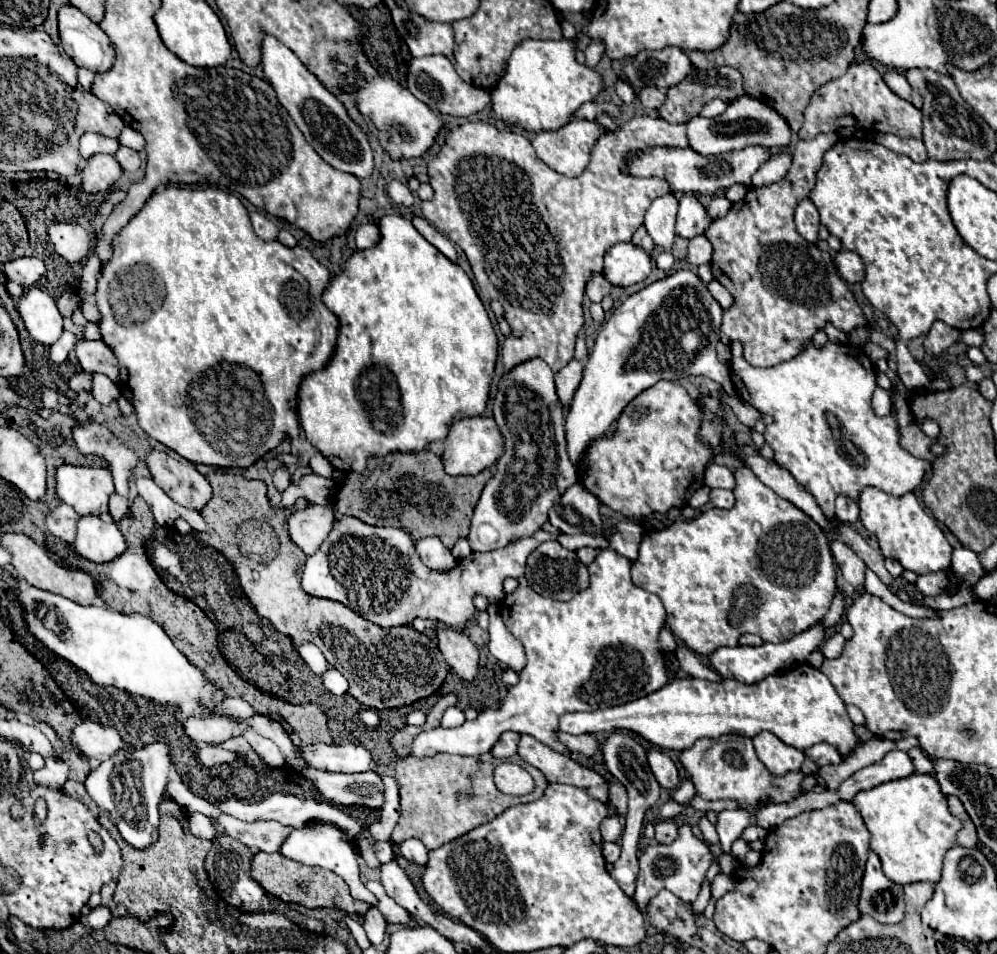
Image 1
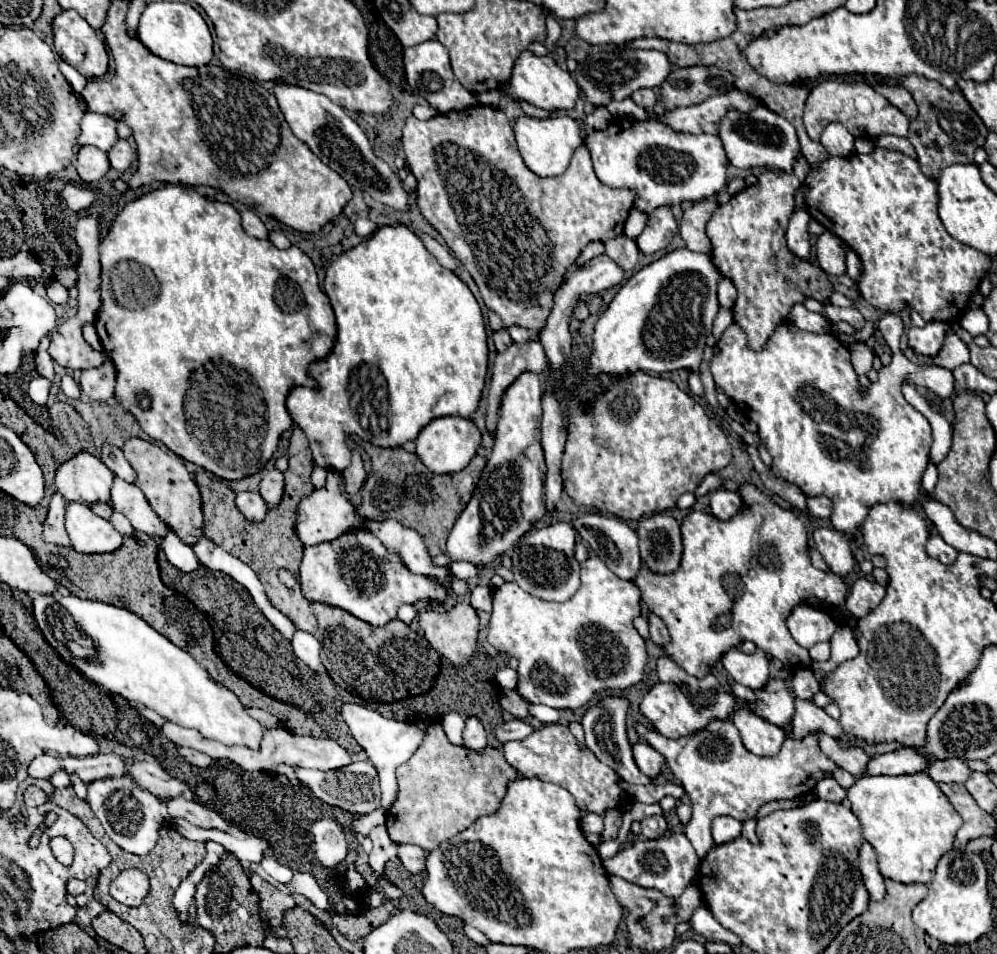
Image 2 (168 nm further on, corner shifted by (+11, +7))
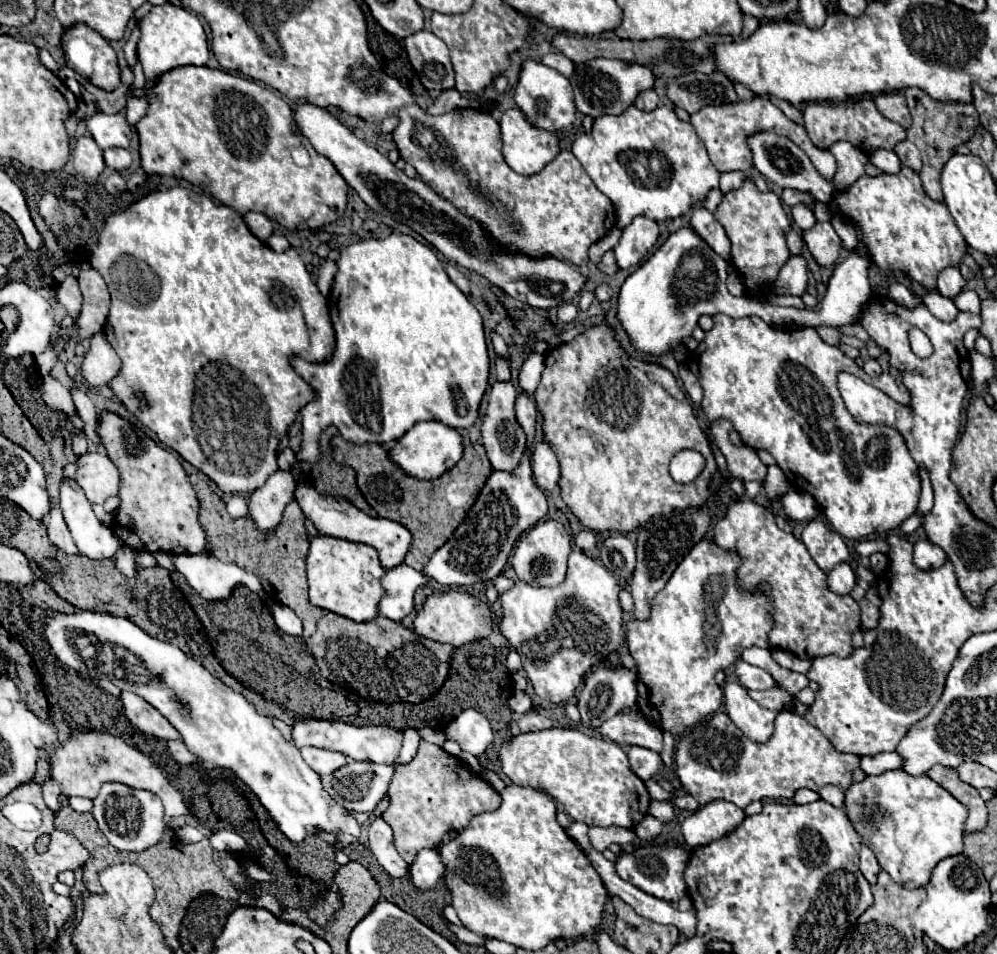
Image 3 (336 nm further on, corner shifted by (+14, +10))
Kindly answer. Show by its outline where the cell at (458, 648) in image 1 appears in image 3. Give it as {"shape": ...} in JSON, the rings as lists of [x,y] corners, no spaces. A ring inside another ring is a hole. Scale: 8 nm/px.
{"shape":[[[451,589],[447,593],[429,595],[425,599],[423,607],[417,611],[413,625],[421,637],[433,639],[437,643],[449,643],[453,647],[461,647],[465,643],[471,643],[475,639],[485,639],[491,635],[493,613],[491,613],[489,605],[483,603],[479,597],[475,597],[467,591]]]}

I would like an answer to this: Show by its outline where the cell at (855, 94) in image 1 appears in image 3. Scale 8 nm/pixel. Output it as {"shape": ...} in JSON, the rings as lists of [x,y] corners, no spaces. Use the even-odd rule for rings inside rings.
{"shape":[[[849,99],[847,103],[807,103],[803,109],[803,121],[807,135],[819,149],[829,149],[837,141],[849,141],[853,147],[869,155],[869,151],[877,149],[893,151],[895,145],[905,139],[905,129],[883,117],[871,99]]]}

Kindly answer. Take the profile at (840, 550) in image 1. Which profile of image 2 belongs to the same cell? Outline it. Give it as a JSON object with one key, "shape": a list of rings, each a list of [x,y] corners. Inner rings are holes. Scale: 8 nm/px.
{"shape":[[[818,528],[814,532],[814,544],[834,574],[846,576],[852,572],[856,560],[842,532],[834,528]]]}

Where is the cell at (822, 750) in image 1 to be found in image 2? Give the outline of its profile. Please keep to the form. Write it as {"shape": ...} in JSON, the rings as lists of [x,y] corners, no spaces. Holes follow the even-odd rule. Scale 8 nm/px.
{"shape":[[[822,732],[818,734],[818,746],[832,762],[836,762],[840,768],[848,770],[856,778],[864,772],[864,764],[870,760],[870,756],[860,748],[842,748],[834,738]]]}

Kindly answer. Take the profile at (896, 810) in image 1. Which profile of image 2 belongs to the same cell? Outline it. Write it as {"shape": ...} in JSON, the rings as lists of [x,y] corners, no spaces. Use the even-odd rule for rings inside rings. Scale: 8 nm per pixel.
{"shape":[[[926,772],[904,774],[904,776],[860,776],[856,784],[848,788],[846,798],[850,802],[850,810],[858,816],[862,824],[862,836],[876,850],[880,874],[884,878],[904,882],[904,884],[910,884],[910,882],[928,884],[932,880],[936,862],[944,852],[948,852],[954,846],[956,830],[962,824],[960,814],[952,808],[944,792]]]}

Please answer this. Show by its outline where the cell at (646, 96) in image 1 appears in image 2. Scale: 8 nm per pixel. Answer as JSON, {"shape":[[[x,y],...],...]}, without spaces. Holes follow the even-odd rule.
{"shape":[[[640,88],[640,90],[636,90],[636,92],[632,94],[632,100],[634,100],[638,106],[642,106],[642,108],[652,110],[654,104],[656,104],[656,94],[654,94],[650,88]]]}

